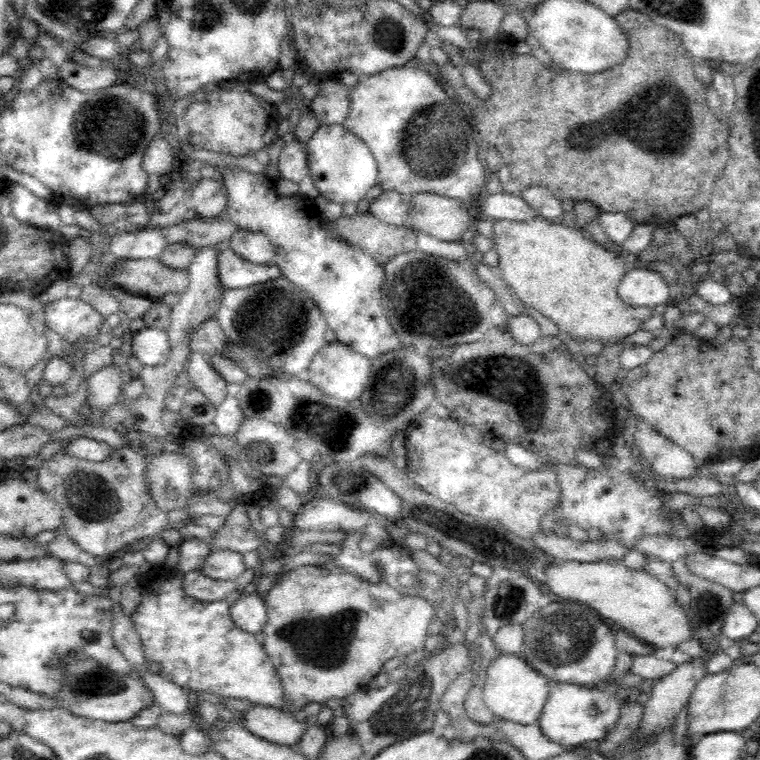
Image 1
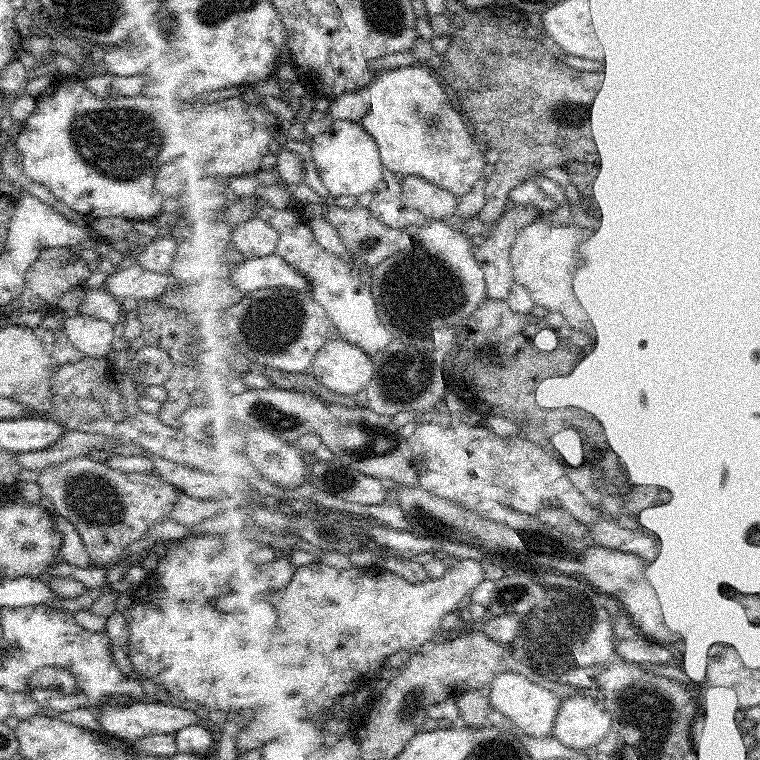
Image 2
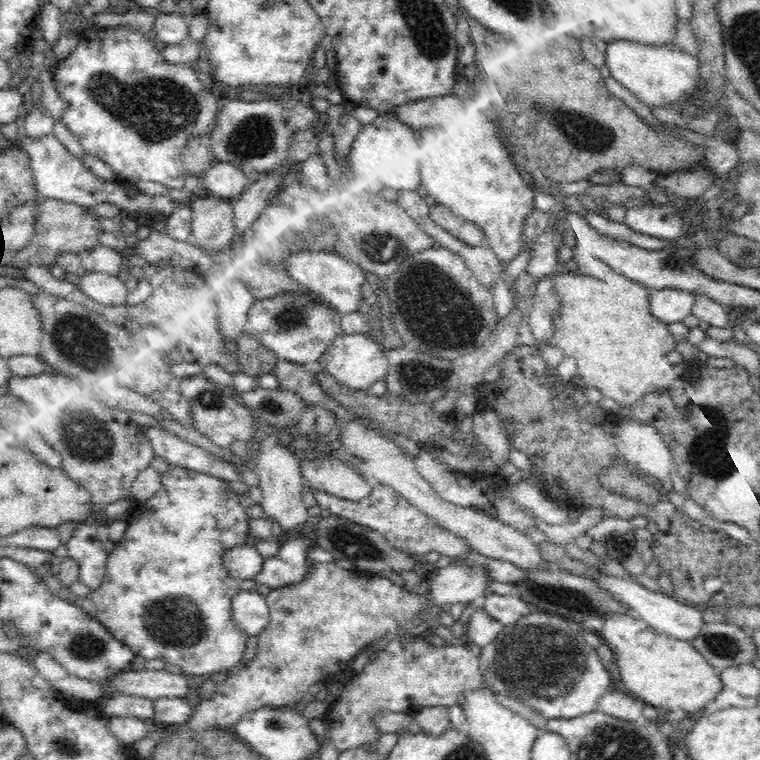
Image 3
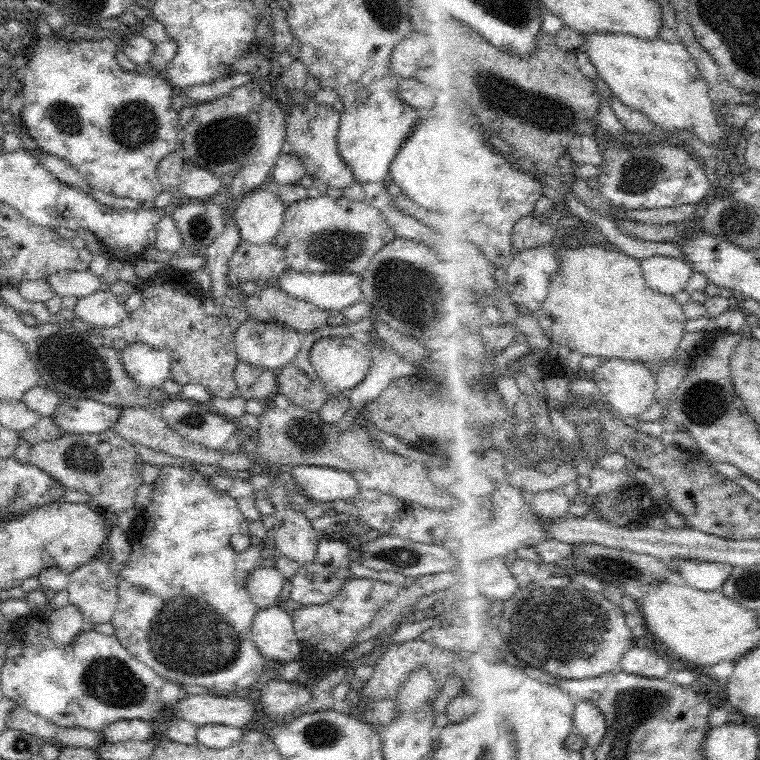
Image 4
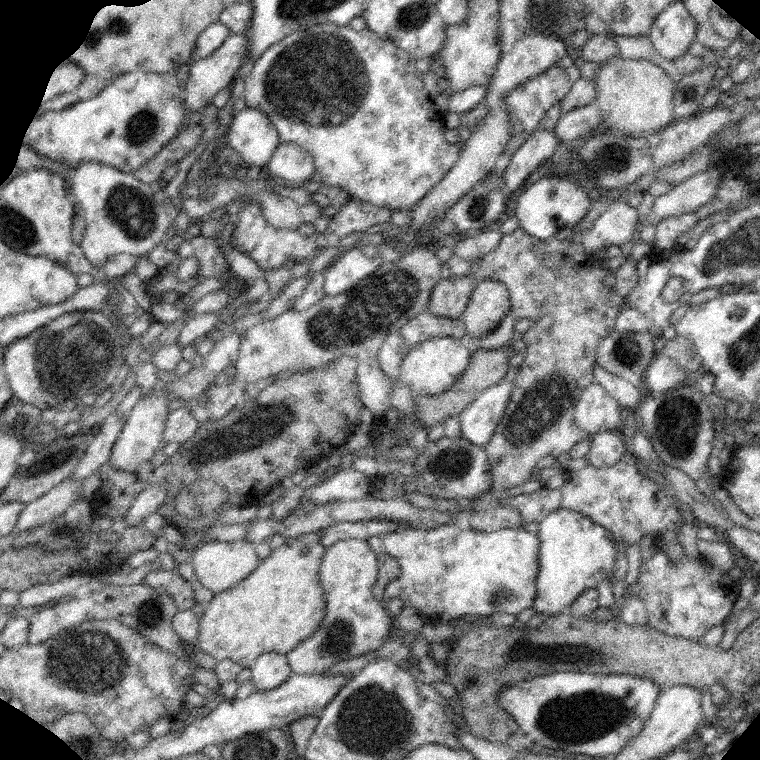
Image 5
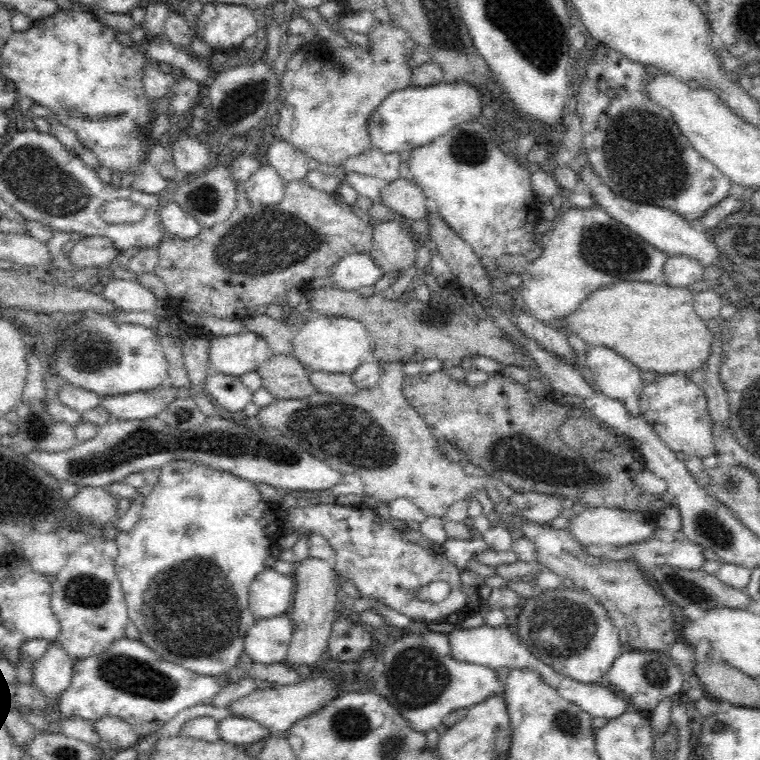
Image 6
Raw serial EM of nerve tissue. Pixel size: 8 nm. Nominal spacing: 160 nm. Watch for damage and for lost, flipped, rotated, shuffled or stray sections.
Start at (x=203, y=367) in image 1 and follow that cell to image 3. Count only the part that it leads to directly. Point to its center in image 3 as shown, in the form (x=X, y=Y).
(x=234, y=302)

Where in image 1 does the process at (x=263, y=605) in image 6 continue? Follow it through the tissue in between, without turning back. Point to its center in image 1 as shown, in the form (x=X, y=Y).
(x=227, y=565)

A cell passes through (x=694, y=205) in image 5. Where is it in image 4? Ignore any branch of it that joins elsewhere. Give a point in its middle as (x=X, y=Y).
(x=75, y=284)

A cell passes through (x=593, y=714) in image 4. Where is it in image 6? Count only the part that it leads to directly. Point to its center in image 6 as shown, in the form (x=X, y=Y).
(x=625, y=743)

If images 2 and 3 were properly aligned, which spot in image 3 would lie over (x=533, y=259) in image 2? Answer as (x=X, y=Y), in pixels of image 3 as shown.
(x=562, y=304)

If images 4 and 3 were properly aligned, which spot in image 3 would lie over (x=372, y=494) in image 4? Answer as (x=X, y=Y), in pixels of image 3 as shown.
(x=370, y=493)

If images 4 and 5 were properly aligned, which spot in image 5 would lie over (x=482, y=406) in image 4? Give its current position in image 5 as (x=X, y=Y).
(x=287, y=440)

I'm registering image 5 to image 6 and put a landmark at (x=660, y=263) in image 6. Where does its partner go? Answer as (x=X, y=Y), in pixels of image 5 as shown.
(x=291, y=670)

